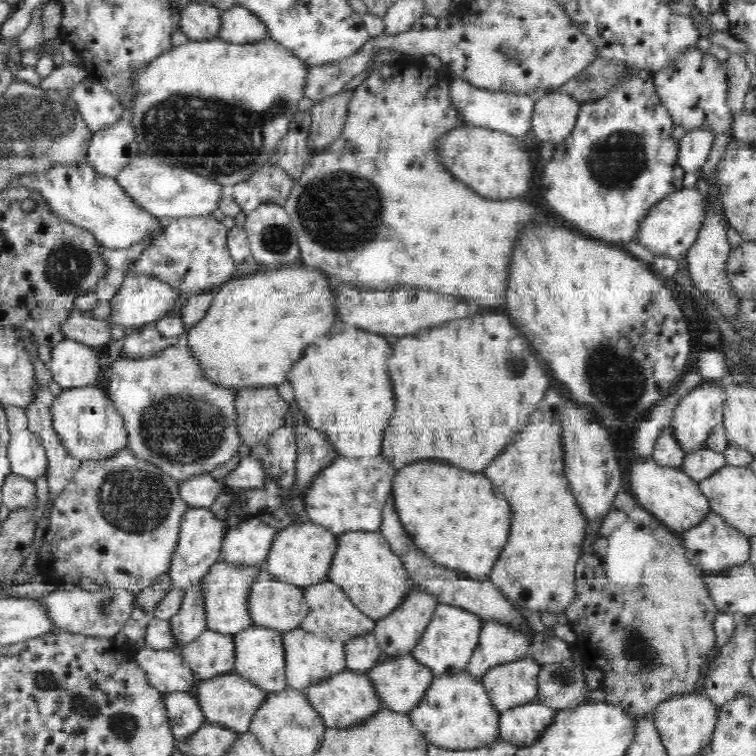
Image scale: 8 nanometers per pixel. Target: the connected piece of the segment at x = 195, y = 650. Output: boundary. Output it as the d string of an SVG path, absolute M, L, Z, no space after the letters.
M204 630L180 650L184 662L202 681L233 672L235 642L233 635Z

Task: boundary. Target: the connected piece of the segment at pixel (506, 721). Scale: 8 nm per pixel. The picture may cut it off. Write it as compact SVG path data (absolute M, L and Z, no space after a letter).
M538 700L501 711L500 739L517 747L532 746L543 737L544 730L555 720L557 711Z

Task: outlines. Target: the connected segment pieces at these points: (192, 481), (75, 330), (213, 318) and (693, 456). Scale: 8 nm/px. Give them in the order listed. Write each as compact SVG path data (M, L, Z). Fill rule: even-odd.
M210 474L196 475L179 482L179 493L189 507L209 508L220 494L220 483Z
M75 310L70 316L68 316L68 320L64 322L60 331L64 332L63 337L70 338L75 340L76 342L82 342L88 346L92 346L94 348L105 348L110 342L110 330L111 325L108 321L97 320L97 318L93 318L90 314L86 314L85 311Z
M294 264L272 271L263 268L256 274L237 274L214 291L206 316L188 329L182 340L190 347L204 378L226 389L282 384L308 345L339 320L328 278L324 272L306 266L296 268Z
M702 448L685 455L682 469L688 476L701 481L712 476L725 462L726 456L720 451Z

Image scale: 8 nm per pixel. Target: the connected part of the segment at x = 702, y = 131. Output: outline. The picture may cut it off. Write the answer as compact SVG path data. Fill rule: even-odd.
M712 126L694 128L679 140L678 161L685 174L700 172L706 164L714 140L714 130L711 128Z

